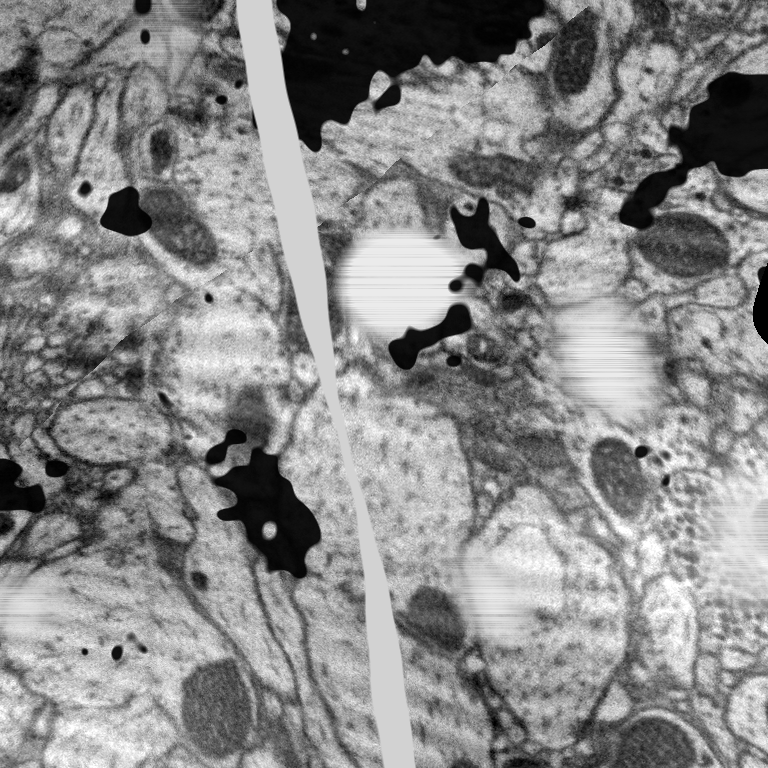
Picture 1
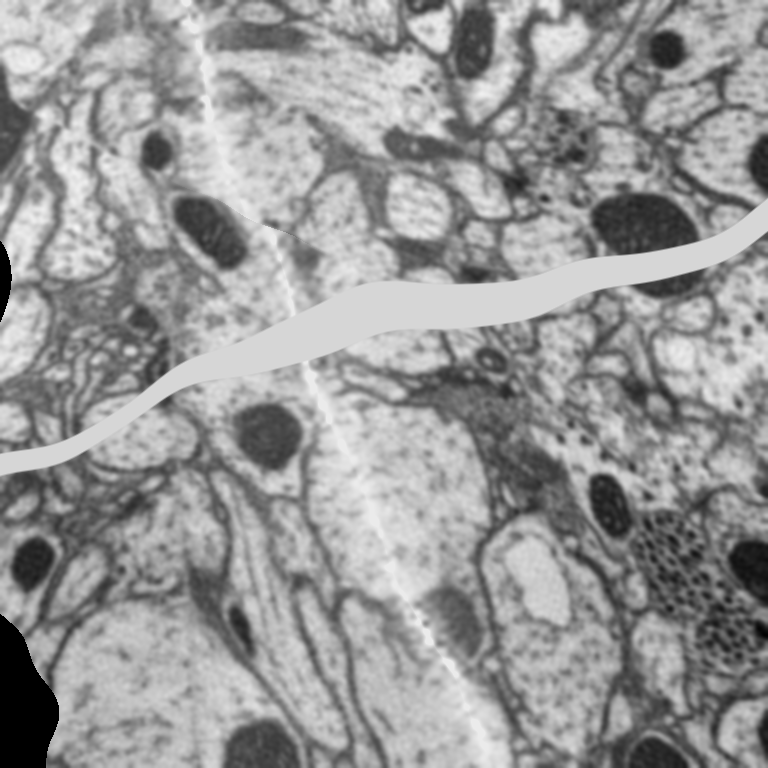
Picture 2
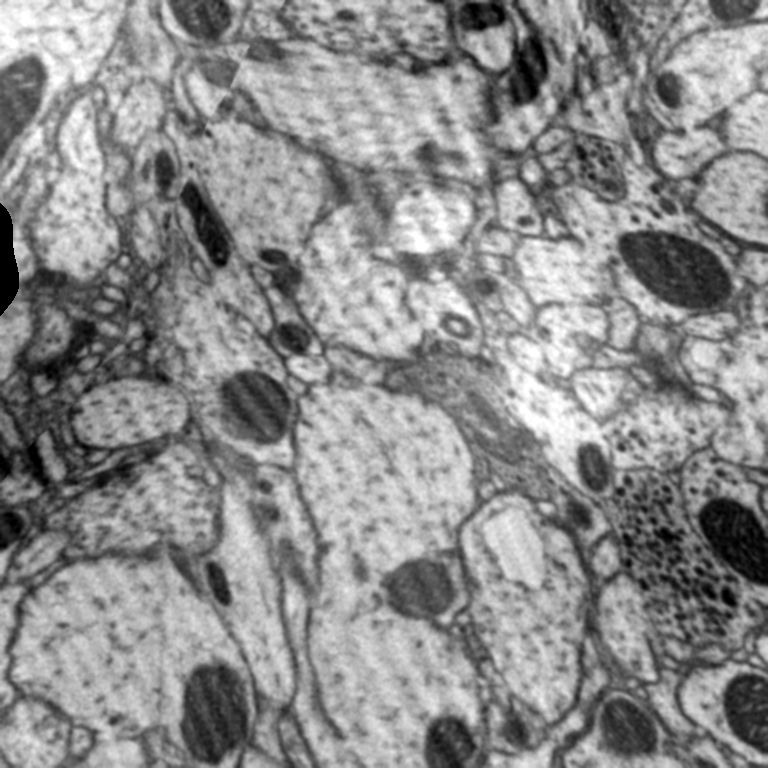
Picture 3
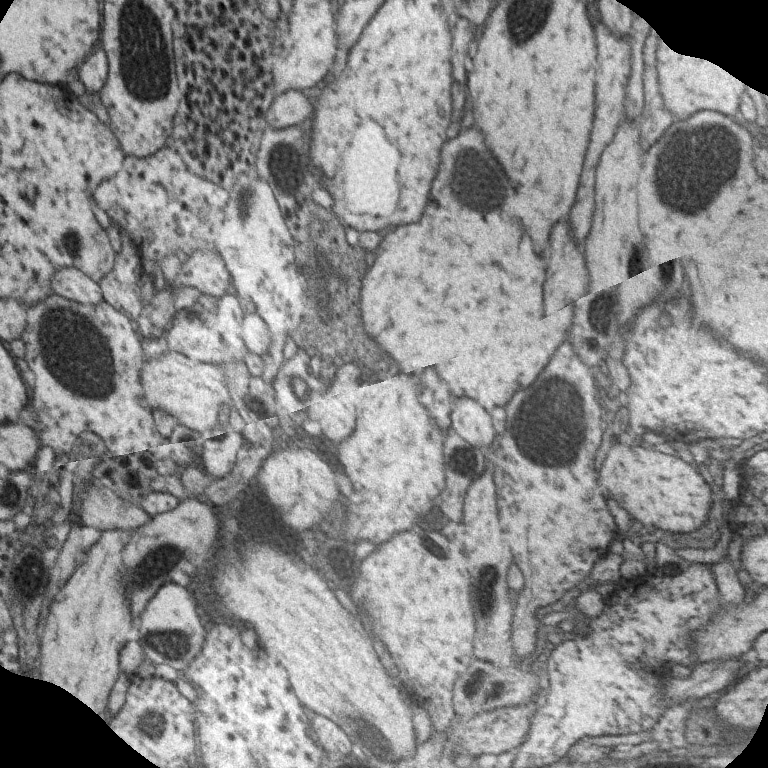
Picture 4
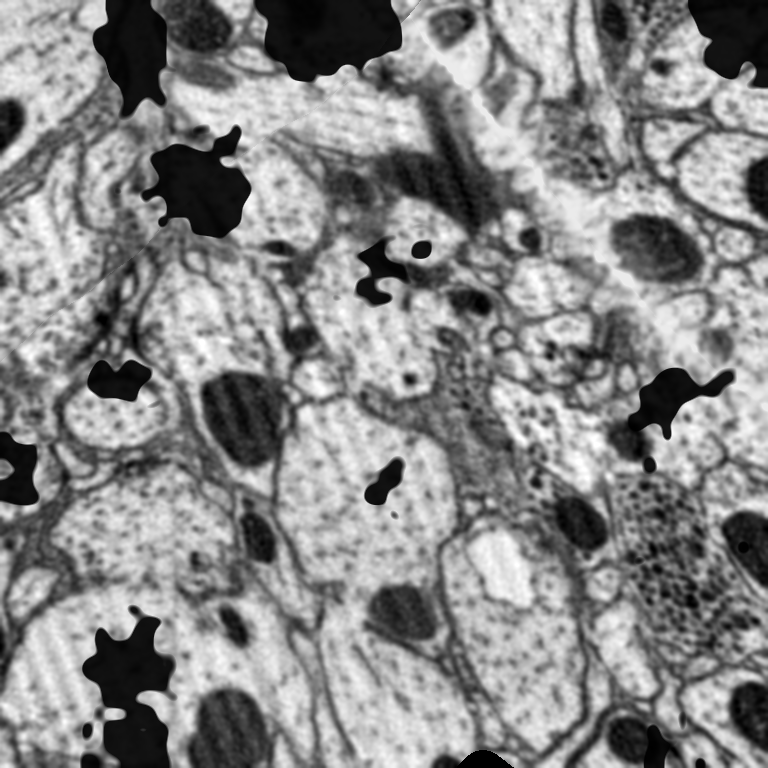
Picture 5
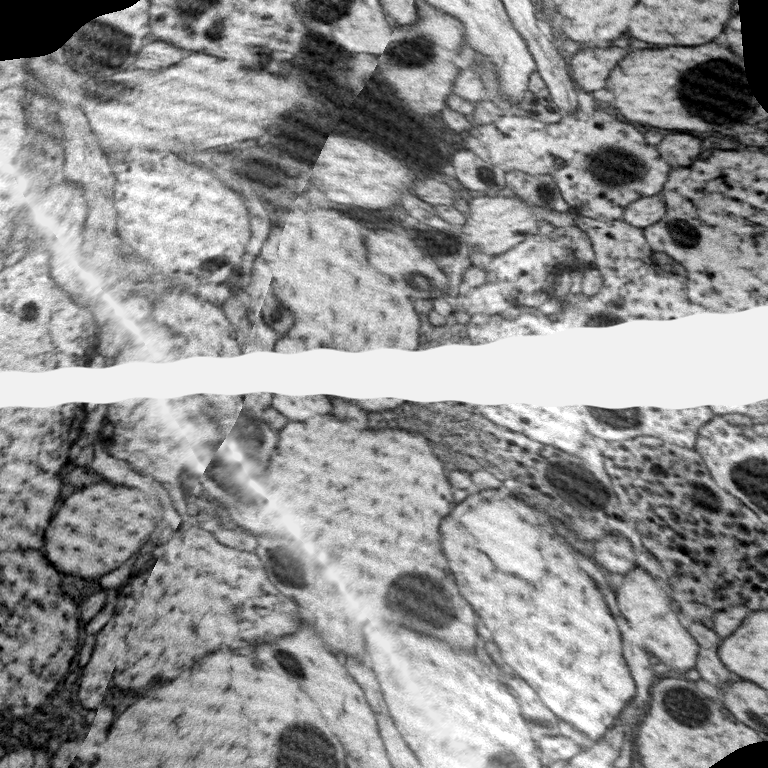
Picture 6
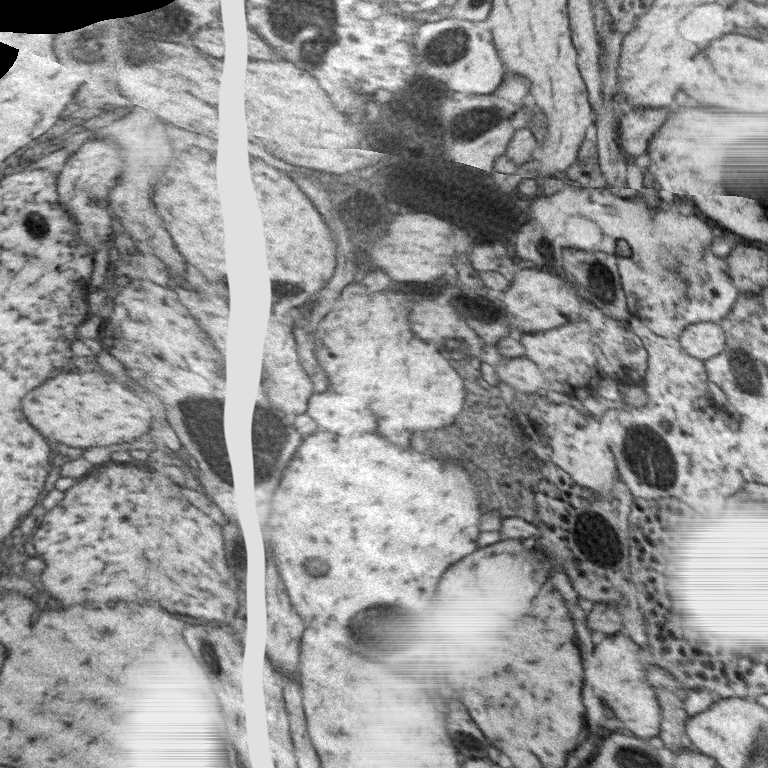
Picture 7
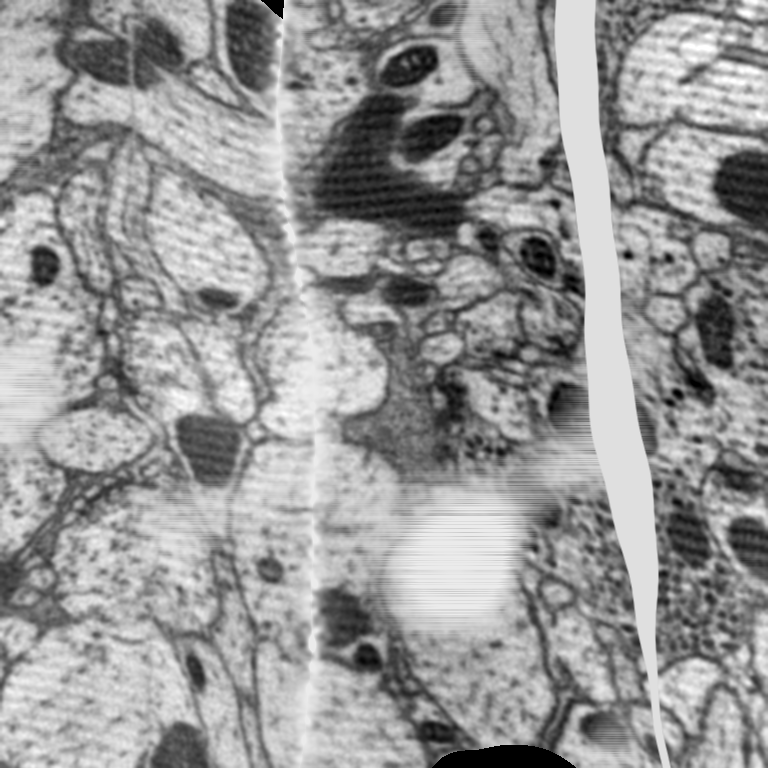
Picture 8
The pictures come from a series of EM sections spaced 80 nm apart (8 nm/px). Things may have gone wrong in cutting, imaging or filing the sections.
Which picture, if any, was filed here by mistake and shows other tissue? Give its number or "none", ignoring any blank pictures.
none

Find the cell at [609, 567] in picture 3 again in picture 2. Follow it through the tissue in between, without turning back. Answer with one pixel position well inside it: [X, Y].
[638, 584]

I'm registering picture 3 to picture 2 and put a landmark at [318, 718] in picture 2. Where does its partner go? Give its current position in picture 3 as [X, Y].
[273, 656]

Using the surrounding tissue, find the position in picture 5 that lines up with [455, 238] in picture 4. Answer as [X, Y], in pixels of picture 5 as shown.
[403, 551]

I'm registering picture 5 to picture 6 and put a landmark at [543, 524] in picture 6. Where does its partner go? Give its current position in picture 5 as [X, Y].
[535, 559]

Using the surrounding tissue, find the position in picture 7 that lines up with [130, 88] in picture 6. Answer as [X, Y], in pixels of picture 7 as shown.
[186, 64]

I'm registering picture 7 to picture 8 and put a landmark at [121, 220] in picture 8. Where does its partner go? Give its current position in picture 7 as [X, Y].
[125, 196]

